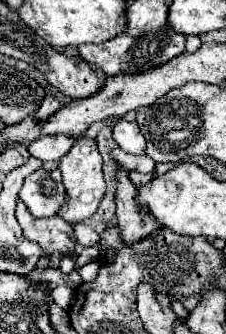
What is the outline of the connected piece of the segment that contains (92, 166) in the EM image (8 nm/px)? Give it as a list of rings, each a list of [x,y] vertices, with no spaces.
[[[77,138],[77,142],[71,146],[71,150],[61,156],[59,160],[59,170],[63,174],[63,184],[67,190],[67,202],[61,208],[59,216],[63,220],[67,220],[69,224],[77,224],[83,222],[85,218],[89,218],[91,214],[95,214],[95,210],[99,208],[99,202],[103,200],[105,194],[105,180],[103,180],[103,172],[101,172],[101,156],[97,152],[97,142],[91,138]]]

